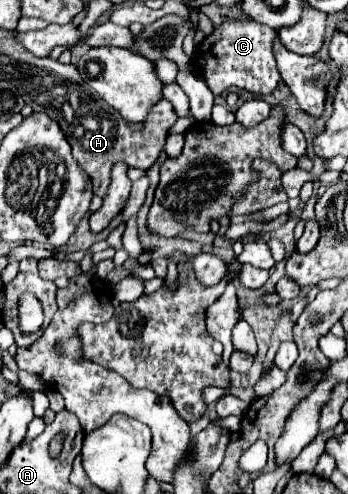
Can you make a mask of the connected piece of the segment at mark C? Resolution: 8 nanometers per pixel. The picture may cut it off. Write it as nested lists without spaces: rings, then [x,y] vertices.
[[[227,20],[221,26],[215,26],[213,32],[197,44],[195,50],[195,72],[203,76],[205,84],[215,96],[229,92],[231,88],[247,90],[251,94],[271,94],[279,82],[279,70],[275,62],[275,30],[255,20]]]

